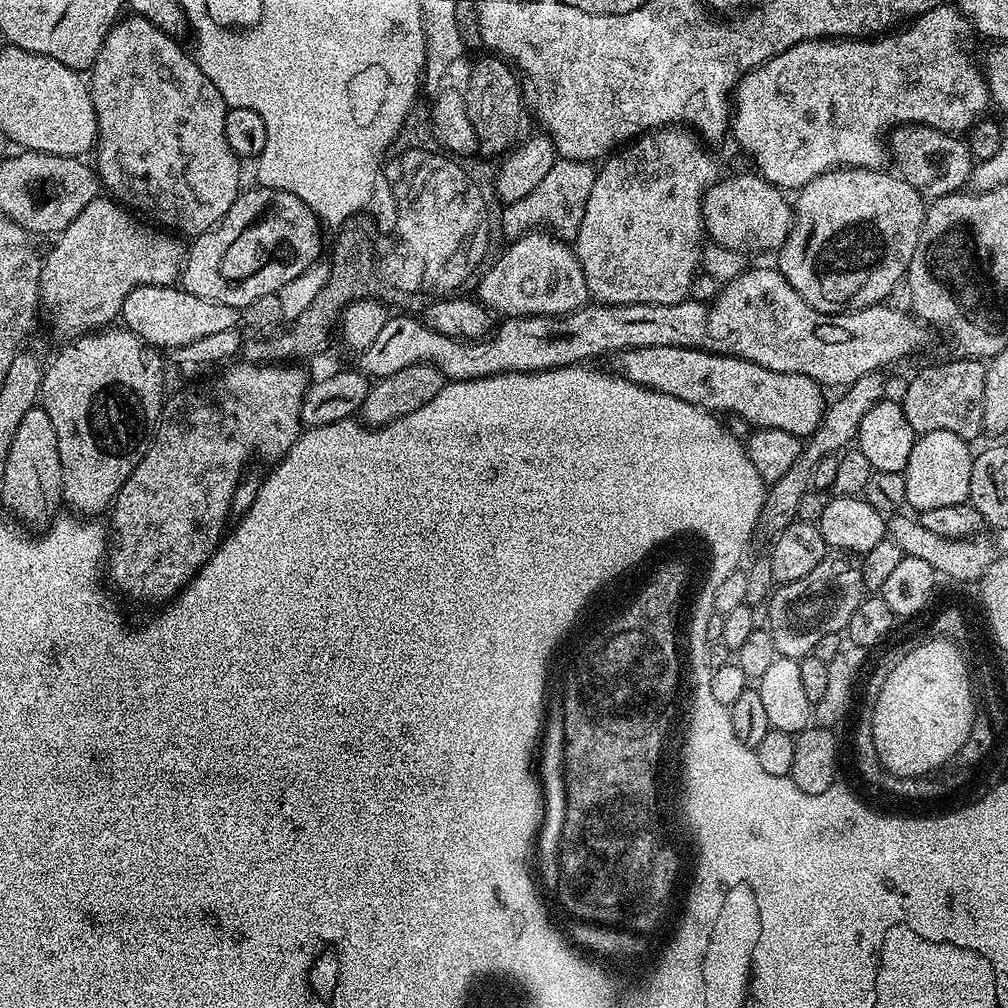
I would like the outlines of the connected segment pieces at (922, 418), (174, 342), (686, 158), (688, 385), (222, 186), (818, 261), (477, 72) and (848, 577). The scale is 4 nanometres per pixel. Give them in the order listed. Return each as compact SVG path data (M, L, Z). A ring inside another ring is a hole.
M951 358L945 364L932 364L924 368L916 377L911 377L906 386L906 398L902 402L906 422L917 432L923 434L934 430L950 430L958 438L972 442L976 435L984 432L984 395L986 394L986 364L980 358Z
M138 286L126 294L120 316L123 327L157 350L184 347L206 335L235 329L238 324L237 309L216 301L203 300L185 292L180 286Z
M665 126L635 137L599 165L594 190L590 190L586 214L582 214L582 226L574 241L589 297L595 303L677 304L689 299L691 283L702 268L700 239L706 236L701 199L722 176L719 162L703 147L691 131Z
M646 346L645 348L628 348L624 352L619 353L618 360L620 360L620 368L618 367L619 375L623 376L625 380L634 382L643 388L653 388L656 392L661 392L667 396L674 398L682 398L682 402L690 402L699 408L705 408L710 413L727 414L728 416L740 415L753 429L769 428L770 430L782 430L787 434L792 434L799 438L811 437L814 430L818 430L818 426L824 421L824 410L826 407L826 400L824 401L825 389L817 380L806 378L802 374L786 374L778 370L766 370L766 366L758 366L749 360L743 360L737 356L725 356L719 352L706 352L703 348L679 348L678 346Z
M135 14L128 16L128 18L119 19L108 32L106 39L101 41L98 58L95 59L90 69L89 88L99 128L95 153L95 156L97 156L96 160L94 159L97 176L100 177L101 185L107 191L110 190L109 195L114 200L145 217L150 216L148 218L151 221L167 229L177 233L190 234L189 237L194 238L213 228L228 212L235 198L242 190L242 185L240 185L240 164L242 162L230 149L230 144L226 142L226 114L229 107L222 98L222 94L219 93L218 88L214 86L214 82L210 81L206 74L202 74L202 70L196 64L193 55L189 51L187 53L179 45L181 43L175 37L154 26L144 16Z
M831 168L799 189L792 228L778 249L778 267L814 310L833 316L885 303L896 283L907 277L926 200L903 176L884 171Z
M489 57L482 59L473 68L468 86L463 91L464 101L467 117L474 126L477 151L504 154L528 139L534 128L534 120L529 109L528 112L524 109L524 96L520 93L522 80L514 71L513 65L503 58Z
M829 554L798 582L779 585L767 601L768 633L774 638L774 646L781 656L799 660L801 656L815 653L818 642L827 636L843 633L850 622L850 614L860 605L865 595L864 569L851 555Z

